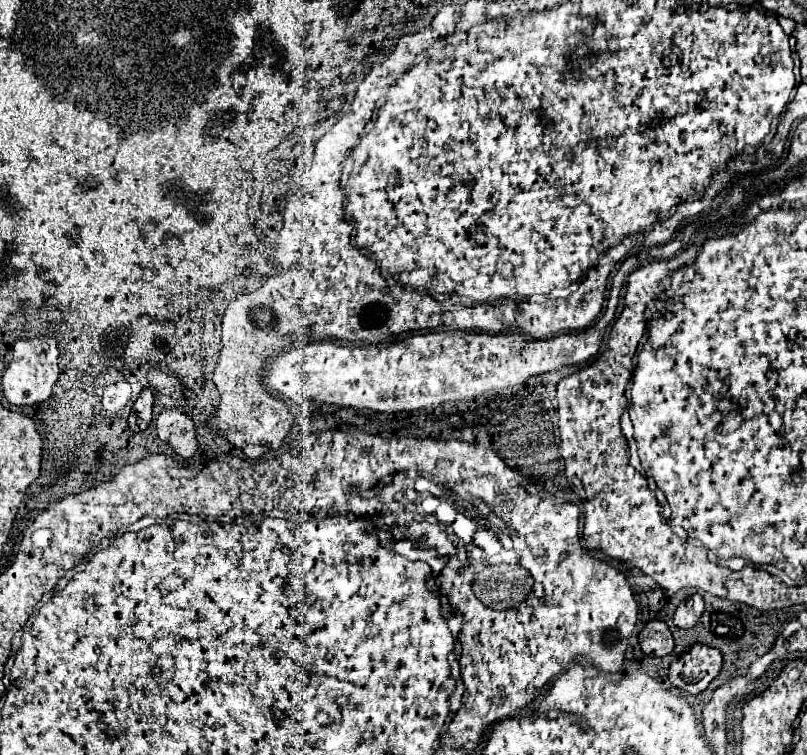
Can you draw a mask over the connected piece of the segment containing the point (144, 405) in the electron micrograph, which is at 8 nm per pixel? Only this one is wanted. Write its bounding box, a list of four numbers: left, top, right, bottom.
[128,389,154,431]

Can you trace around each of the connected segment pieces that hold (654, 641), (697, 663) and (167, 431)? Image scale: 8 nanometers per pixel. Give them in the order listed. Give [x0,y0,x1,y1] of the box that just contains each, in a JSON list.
[[640,621,674,657],[668,645,722,693],[156,409,198,459]]

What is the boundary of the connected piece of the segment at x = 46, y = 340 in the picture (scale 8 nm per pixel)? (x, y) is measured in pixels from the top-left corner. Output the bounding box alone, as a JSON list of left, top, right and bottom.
[2,335,60,405]

